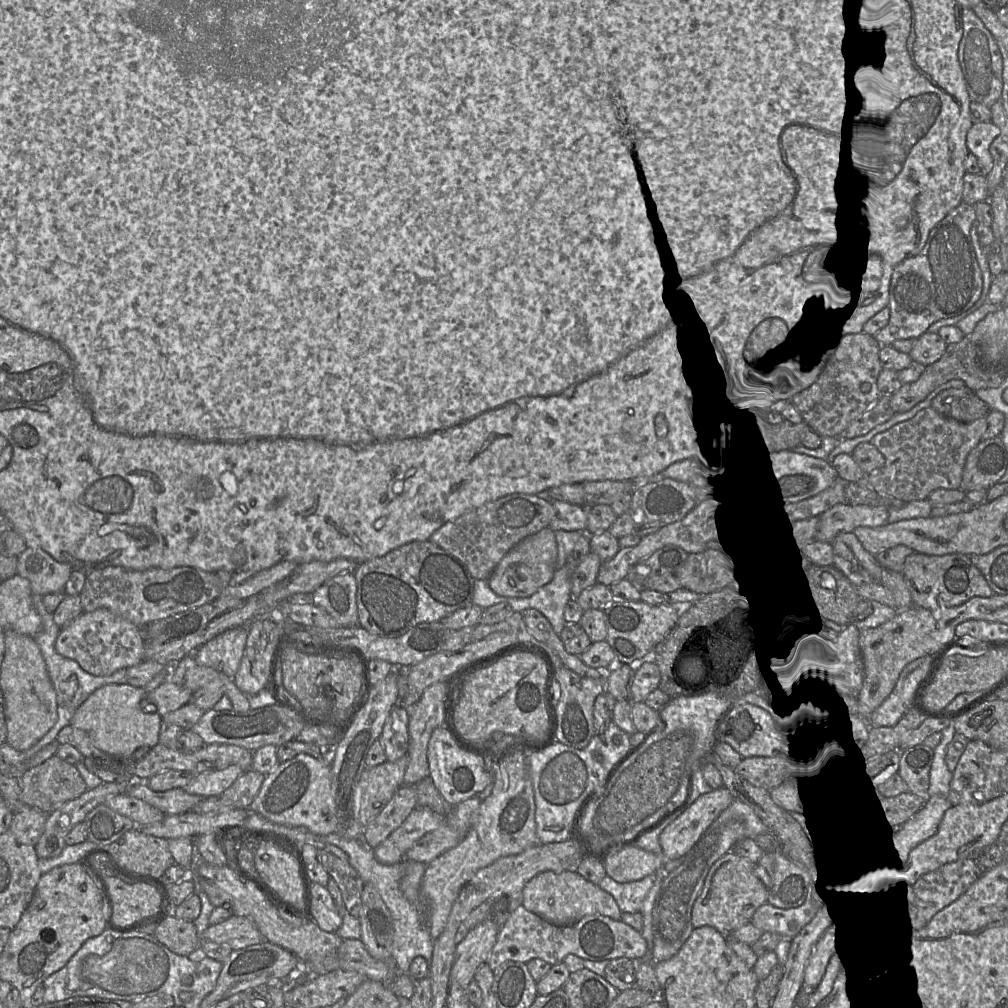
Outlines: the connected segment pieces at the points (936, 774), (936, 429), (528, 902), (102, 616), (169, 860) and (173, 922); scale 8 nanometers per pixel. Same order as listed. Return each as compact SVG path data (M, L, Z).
M953 720L952 723L942 731L940 743L933 749L933 760L929 774L929 786L926 792L926 797L934 795L942 795L947 797L950 789L950 782L953 773L947 768L945 763L946 749L949 742L956 733Z
M931 406L918 411L912 418L899 422L891 428L876 434L870 441L884 456L884 466L867 475L866 483L882 496L890 496L905 503L927 499L929 494L938 489L959 489L966 458L971 450L982 440L987 428L985 417L970 423L962 423L947 418Z
M575 870L561 873L546 871L539 873L526 883L523 888L523 906L556 926L570 926L585 916L603 915L614 920L621 920L622 912L614 897L582 876Z
M99 608L83 612L62 627L55 641L55 650L76 661L83 670L94 676L111 675L119 669L135 666L144 659L143 629L107 609Z
M137 826L104 847L118 868L133 875L162 876L174 864L168 839L145 834Z
M171 912L154 925L157 925L154 936L175 954L188 956L199 947L197 930L191 920L177 918Z

